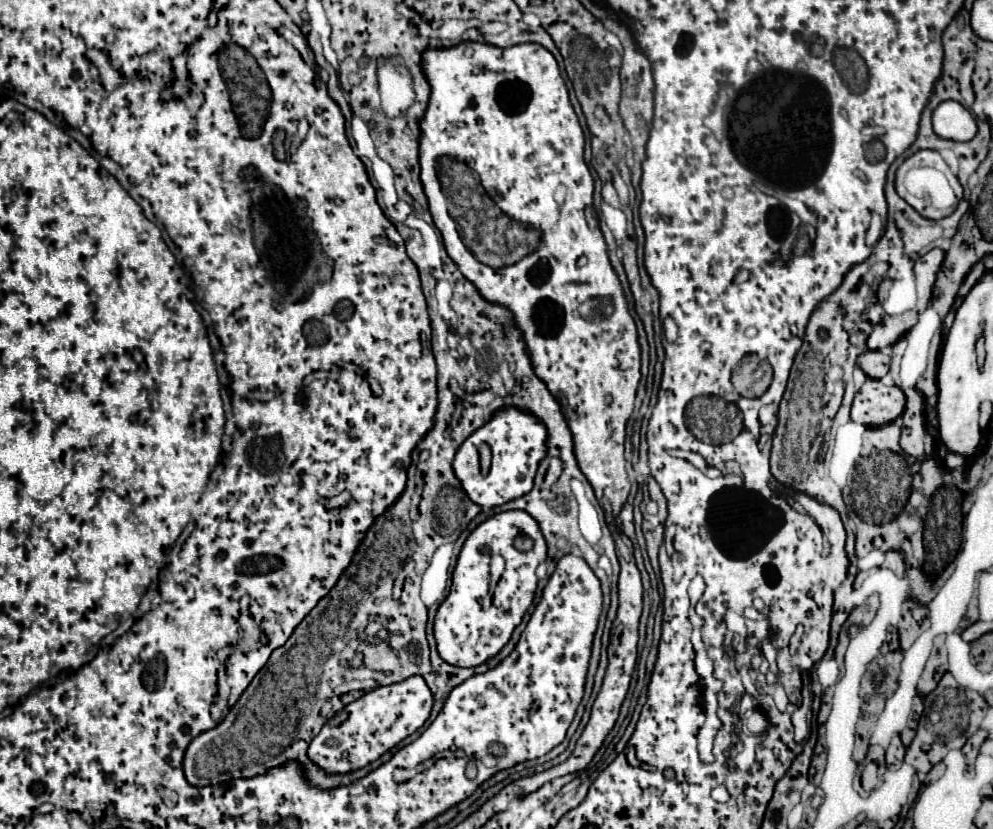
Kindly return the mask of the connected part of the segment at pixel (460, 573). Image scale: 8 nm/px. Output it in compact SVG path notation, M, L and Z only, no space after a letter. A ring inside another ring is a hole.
M505 510L505 512L493 514L489 520L481 522L469 534L469 538L465 540L465 544L461 548L457 566L453 570L453 580L451 580L453 584L451 584L449 596L441 602L435 616L433 633L441 658L453 666L471 668L471 666L479 666L479 664L487 662L491 656L495 656L509 642L513 630L519 626L527 608L531 606L533 596L535 596L535 588L537 588L535 570L545 558L547 558L547 542L543 538L543 532L541 532L537 520L531 514L527 514L525 510ZM495 552L499 552L507 562L497 586L495 588L469 586L473 582L479 582L481 576L489 576L489 560Z

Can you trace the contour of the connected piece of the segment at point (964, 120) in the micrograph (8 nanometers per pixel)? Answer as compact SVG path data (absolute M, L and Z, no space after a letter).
M945 100L933 110L933 130L941 138L967 142L977 134L977 122L963 104Z

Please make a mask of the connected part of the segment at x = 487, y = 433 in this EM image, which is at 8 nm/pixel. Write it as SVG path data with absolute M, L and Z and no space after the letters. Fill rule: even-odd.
M505 406L493 412L491 420L477 428L457 450L457 456L453 460L453 468L457 478L463 482L463 488L467 496L479 504L479 506L501 506L507 500L525 496L533 488L533 478L537 472L539 462L547 456L547 428L545 424L533 416L527 410L515 408L515 406ZM487 442L493 452L493 460L487 472L481 470L481 460L479 460L479 444Z

